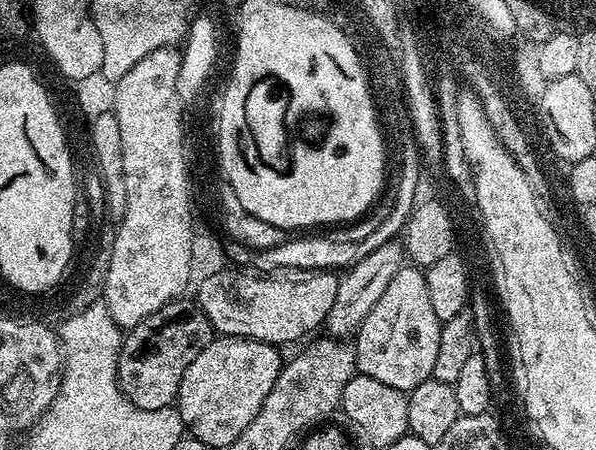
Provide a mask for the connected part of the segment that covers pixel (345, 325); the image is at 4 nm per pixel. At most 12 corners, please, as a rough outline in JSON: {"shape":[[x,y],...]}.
{"shape":[[394,240],[348,267],[323,323],[338,340],[356,335],[406,262]]}

